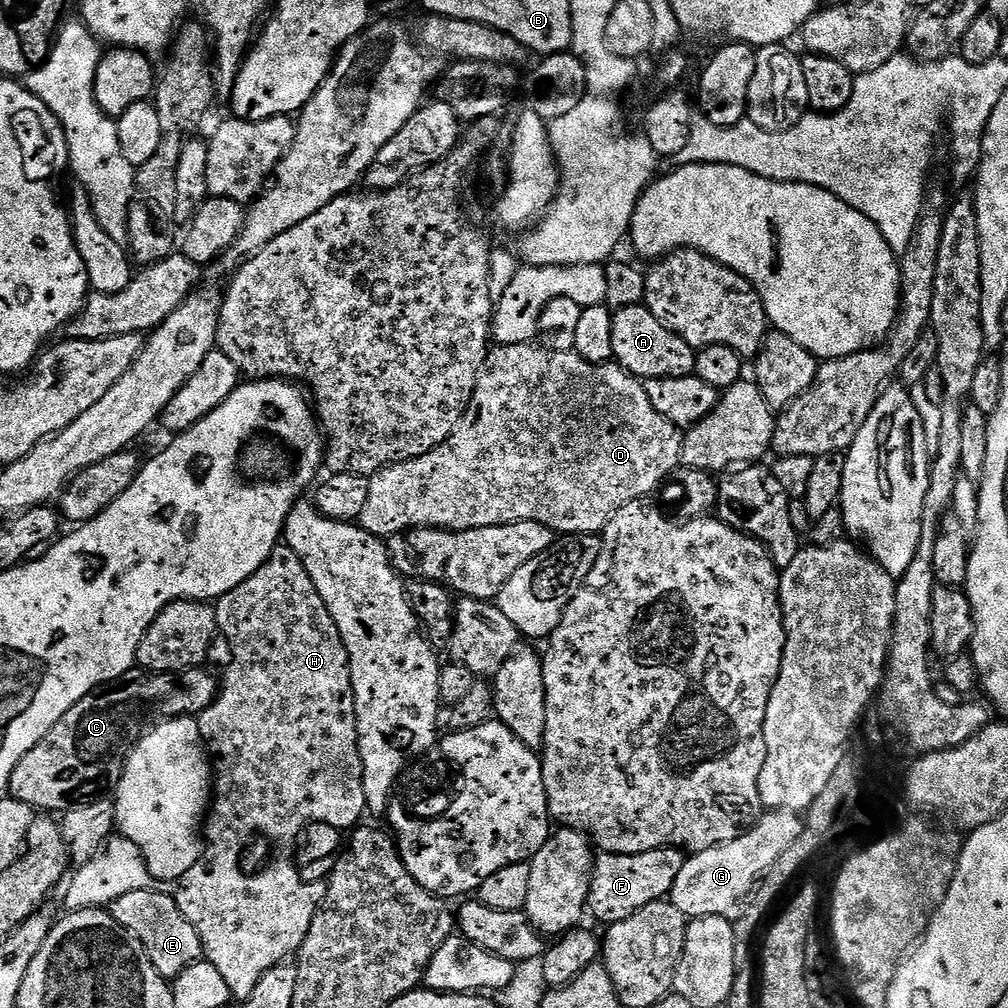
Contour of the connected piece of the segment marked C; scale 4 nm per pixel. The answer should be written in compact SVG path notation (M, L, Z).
M133 666L129 672L122 674L116 680L109 680L107 684L100 684L90 694L86 694L86 698L82 698L82 702L78 702L74 706L70 706L70 710L66 710L66 714L62 714L62 718L58 718L58 722L54 726L54 730L50 730L50 734L46 734L46 738L42 738L42 742L38 742L34 746L34 750L30 750L30 754L26 754L26 758L22 758L22 762L18 762L18 766L14 766L14 774L8 783L7 795L13 800L22 802L26 806L30 806L34 810L39 810L44 814L63 814L69 808L81 803L85 799L84 792L80 788L100 788L108 780L108 772L112 778L119 777L120 770L124 766L126 753L131 749L132 745L140 739L141 729L136 729L136 716L160 716L156 718L175 718L177 716L195 716L199 717L201 712L206 710L206 706L212 704L213 698L216 697L218 691L218 680L207 672L207 667L197 666L194 668L187 668L185 672L146 672L139 666Z

